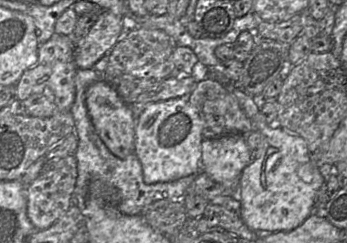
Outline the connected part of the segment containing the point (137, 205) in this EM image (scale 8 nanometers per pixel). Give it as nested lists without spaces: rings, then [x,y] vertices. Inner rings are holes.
[[[78,69],[75,74],[76,97],[71,107],[74,119],[74,130],[78,138],[78,146],[74,153],[77,162],[77,179],[73,193],[73,204],[82,209],[88,192],[88,185],[93,180],[100,180],[109,188],[116,190],[113,201],[116,202],[119,211],[126,215],[141,215],[142,209],[159,200],[178,201],[187,194],[187,189],[199,173],[183,177],[170,182],[158,182],[145,184],[143,181],[142,166],[135,154],[125,159],[114,156],[95,131],[85,105],[86,89],[97,81],[104,81],[104,72],[96,72],[94,69]]]

